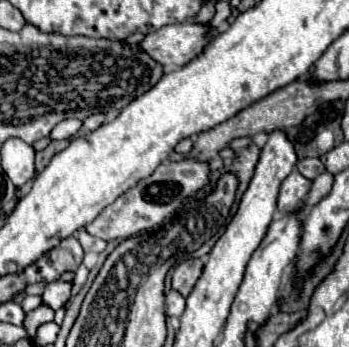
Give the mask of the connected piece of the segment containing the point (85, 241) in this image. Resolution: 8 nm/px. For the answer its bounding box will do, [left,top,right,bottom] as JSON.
[78,230,106,252]

